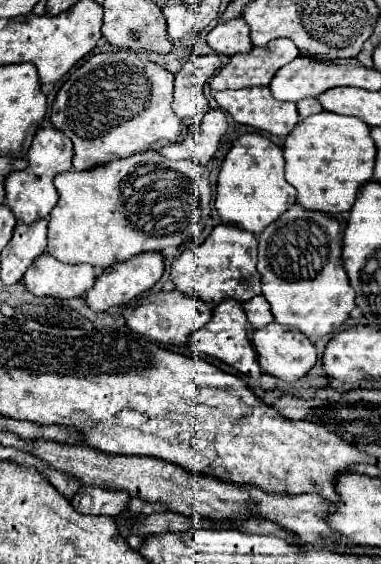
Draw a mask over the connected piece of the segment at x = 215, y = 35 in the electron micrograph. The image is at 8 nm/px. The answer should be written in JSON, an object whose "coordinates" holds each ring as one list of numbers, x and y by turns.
{"coordinates":[[238,17,238,19,230,19,230,21,220,21,206,37,208,45,216,51,216,53,224,53,224,55,234,55,234,53,246,53,252,49,250,43,250,27,248,23]]}

